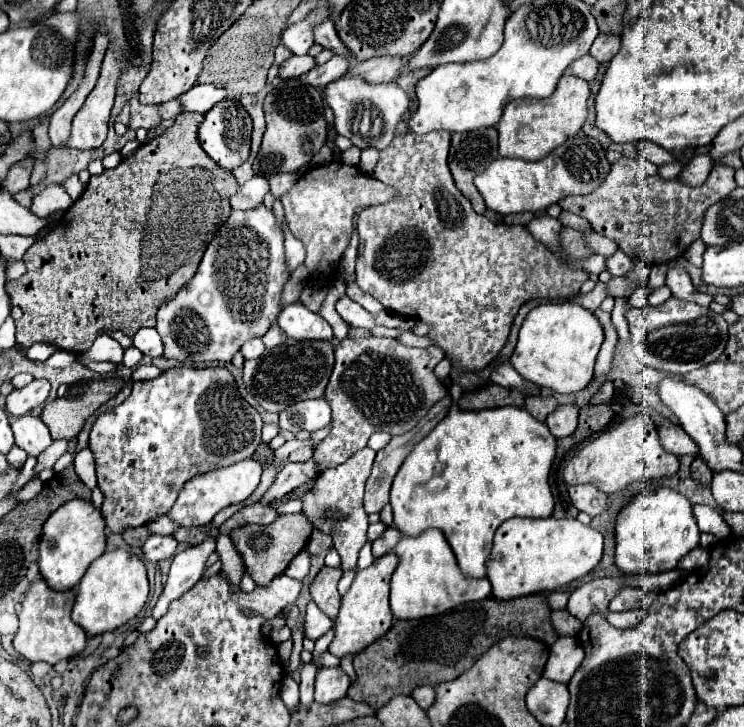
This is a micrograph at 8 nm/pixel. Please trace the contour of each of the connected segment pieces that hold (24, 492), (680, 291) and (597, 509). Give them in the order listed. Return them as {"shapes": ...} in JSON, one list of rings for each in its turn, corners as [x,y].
{"shapes":[[[[34,478],[34,480],[32,480],[32,482],[28,482],[20,492],[10,494],[10,496],[16,496],[16,498],[18,498],[18,502],[28,502],[30,498],[34,498],[34,496],[42,490],[42,486],[44,486],[44,482],[42,482],[40,478]]],[[[672,268],[666,272],[666,286],[672,290],[676,298],[681,300],[693,301],[704,307],[709,307],[714,301],[711,295],[698,293],[690,276],[680,268]]],[[[582,484],[582,486],[570,486],[568,488],[572,504],[590,516],[598,516],[608,506],[608,496],[600,492],[594,484]]]]}

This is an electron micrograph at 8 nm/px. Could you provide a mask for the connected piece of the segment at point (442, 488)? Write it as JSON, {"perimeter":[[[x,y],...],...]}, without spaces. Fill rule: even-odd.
{"perimeter":[[[454,404],[448,416],[406,456],[400,466],[390,504],[394,510],[394,528],[404,536],[416,536],[426,528],[444,532],[458,566],[466,578],[486,578],[486,562],[490,556],[496,528],[514,518],[546,518],[554,512],[554,498],[548,484],[548,474],[556,456],[556,438],[548,426],[532,418],[524,408],[492,408],[478,412],[462,412]]]}

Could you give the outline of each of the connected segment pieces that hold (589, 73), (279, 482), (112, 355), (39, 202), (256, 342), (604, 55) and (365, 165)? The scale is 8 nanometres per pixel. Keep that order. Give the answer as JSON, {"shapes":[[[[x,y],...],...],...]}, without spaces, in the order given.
{"shapes":[[[[586,54],[586,56],[582,56],[582,58],[578,58],[578,60],[574,60],[570,64],[570,72],[574,76],[586,80],[586,82],[592,82],[596,78],[596,74],[598,74],[598,62],[592,60],[590,54]]],[[[308,460],[308,462],[302,462],[302,464],[292,464],[288,462],[280,474],[276,476],[276,482],[268,488],[268,492],[262,496],[262,504],[264,506],[270,506],[274,502],[280,502],[286,494],[290,494],[294,488],[302,486],[304,482],[308,482],[310,478],[316,476],[316,468],[314,468],[314,462]]],[[[102,334],[94,340],[92,348],[86,352],[86,358],[92,362],[114,362],[114,364],[122,364],[124,358],[124,348],[110,336]]],[[[48,184],[32,200],[32,212],[36,216],[50,216],[54,210],[66,210],[72,206],[72,198],[62,184]]],[[[254,338],[254,340],[248,340],[248,342],[242,346],[240,352],[244,354],[246,360],[250,360],[250,358],[260,358],[260,356],[264,354],[264,344],[262,344],[260,338]]],[[[600,34],[592,48],[590,48],[590,54],[600,62],[600,64],[608,64],[614,56],[616,56],[616,50],[620,50],[620,36],[610,36],[610,34]]],[[[364,148],[358,168],[360,168],[362,172],[366,172],[366,174],[372,174],[372,172],[374,172],[374,166],[376,166],[376,162],[378,162],[378,154],[380,154],[380,152],[378,152],[376,148]]]]}

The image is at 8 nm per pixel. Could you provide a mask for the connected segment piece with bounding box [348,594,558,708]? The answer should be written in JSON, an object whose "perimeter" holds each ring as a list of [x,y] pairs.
{"perimeter":[[[494,596],[460,606],[452,612],[422,618],[422,620],[396,620],[396,624],[368,648],[354,656],[356,686],[352,684],[348,696],[358,702],[368,702],[374,708],[382,708],[398,694],[412,694],[420,684],[426,684],[426,678],[420,678],[420,664],[430,664],[434,654],[434,682],[442,684],[458,678],[462,672],[472,668],[474,650],[476,658],[484,654],[492,644],[506,636],[530,636],[548,646],[556,642],[556,632],[550,626],[550,608],[544,596],[524,596],[516,600],[496,600]]]}

